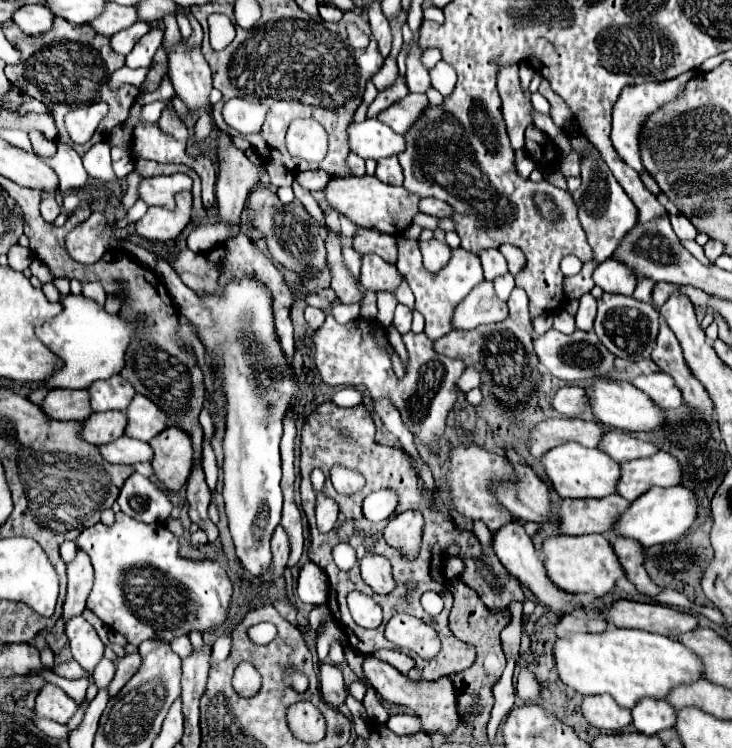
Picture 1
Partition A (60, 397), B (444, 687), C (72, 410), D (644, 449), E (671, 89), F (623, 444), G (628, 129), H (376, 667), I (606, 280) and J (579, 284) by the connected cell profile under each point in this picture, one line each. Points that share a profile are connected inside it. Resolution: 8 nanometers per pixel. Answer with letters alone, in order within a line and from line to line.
A C
B H
D F
E G
I
J

